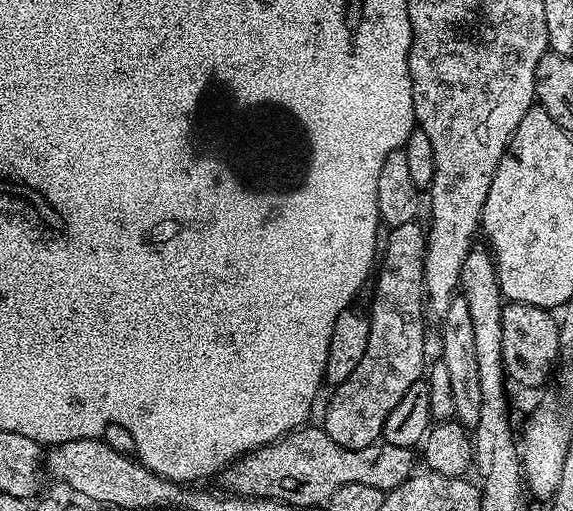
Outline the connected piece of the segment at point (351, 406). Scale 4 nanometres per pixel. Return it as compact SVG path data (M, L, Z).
M415 220L403 223L401 226L390 229L386 233L385 240L388 240L387 249L382 249L381 259L377 264L377 275L375 280L375 297L371 300L371 308L369 307L369 346L365 346L365 355L361 357L361 363L358 364L357 370L353 370L353 374L349 374L349 378L345 378L345 382L334 385L331 397L327 400L327 409L323 412L323 421L321 427L324 432L329 434L329 438L333 438L333 442L337 442L337 446L345 446L349 450L361 450L361 446L369 446L376 443L383 435L383 427L385 426L385 418L389 416L389 410L393 410L393 406L397 406L397 402L401 400L405 394L405 390L409 390L409 386L413 386L417 381L424 379L425 369L428 367L427 360L427 328L423 325L423 316L425 317L425 293L423 291L423 251L427 248L427 233L424 225Z

